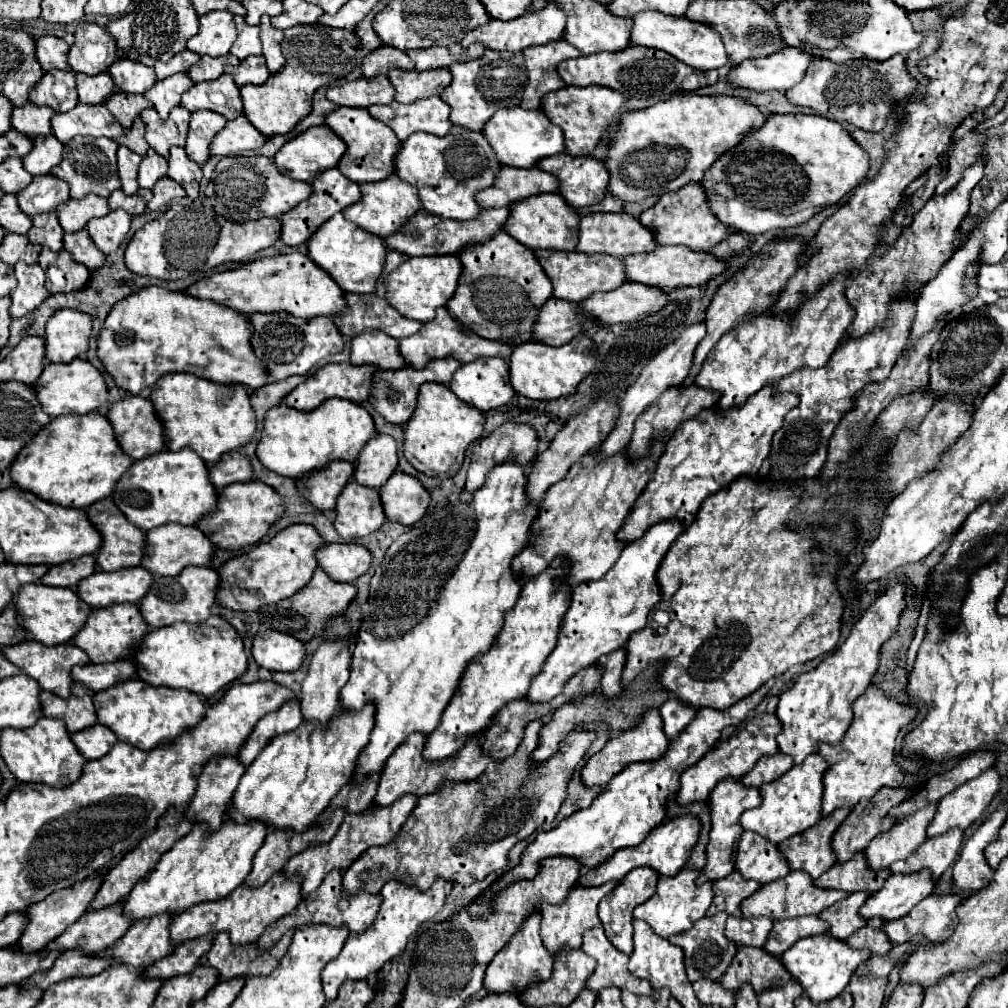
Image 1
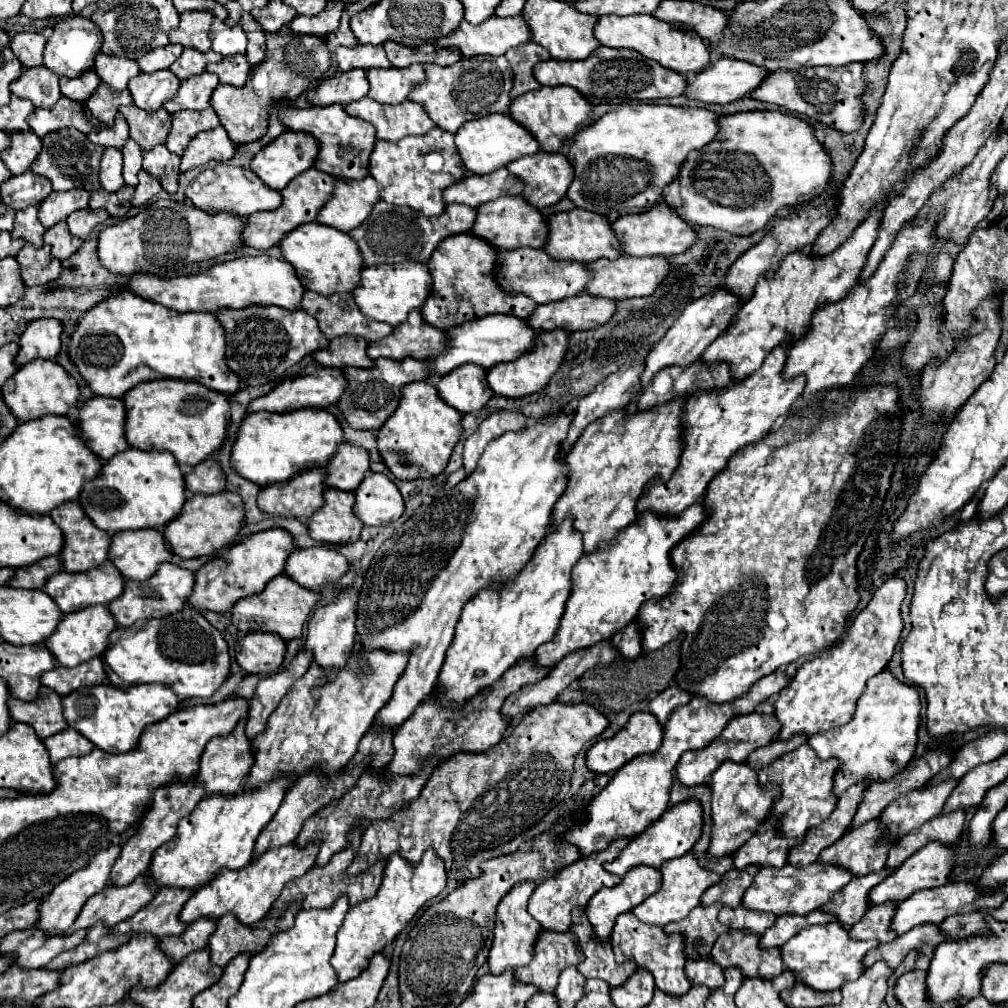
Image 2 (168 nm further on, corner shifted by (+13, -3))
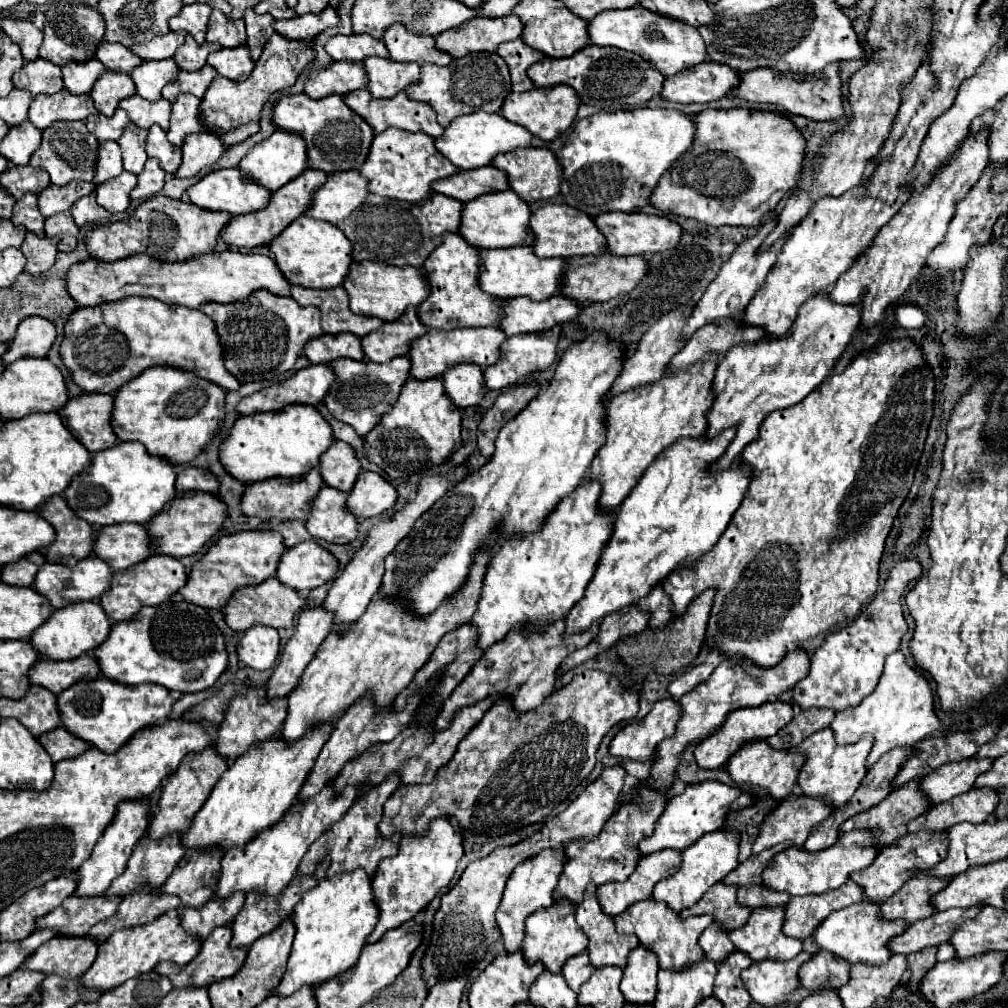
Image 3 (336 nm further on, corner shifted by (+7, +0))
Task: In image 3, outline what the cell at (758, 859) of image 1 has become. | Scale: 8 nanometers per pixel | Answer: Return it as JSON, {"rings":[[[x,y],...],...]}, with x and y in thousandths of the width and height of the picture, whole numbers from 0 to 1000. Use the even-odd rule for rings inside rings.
{"rings":[[[793,789],[787,795],[777,795],[755,816],[753,830],[747,836],[747,850],[777,834],[785,834],[791,842],[797,842],[803,826],[818,811],[820,801],[816,801],[816,797],[809,797],[809,793],[797,793],[797,789]]]}

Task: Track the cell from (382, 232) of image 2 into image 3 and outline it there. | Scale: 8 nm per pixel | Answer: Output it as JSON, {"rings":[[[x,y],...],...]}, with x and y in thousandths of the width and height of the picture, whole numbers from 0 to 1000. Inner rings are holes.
{"rings":[[[368,191],[364,195],[364,201],[360,201],[360,205],[352,209],[352,213],[346,213],[334,225],[350,241],[352,259],[370,257],[370,259],[380,259],[388,263],[418,265],[422,257],[426,255],[426,251],[436,243],[436,237],[439,231],[455,229],[457,209],[459,209],[459,201],[436,191],[428,193],[428,201],[408,203],[406,207],[402,201],[384,199],[378,193]]]}

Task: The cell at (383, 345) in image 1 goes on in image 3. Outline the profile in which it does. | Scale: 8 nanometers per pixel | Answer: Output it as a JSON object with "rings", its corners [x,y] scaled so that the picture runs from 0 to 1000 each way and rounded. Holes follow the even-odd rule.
{"rings":[[[348,330],[318,332],[316,336],[311,336],[309,340],[305,340],[303,352],[309,360],[328,360],[338,354],[346,354],[352,358],[362,356],[358,336]]]}

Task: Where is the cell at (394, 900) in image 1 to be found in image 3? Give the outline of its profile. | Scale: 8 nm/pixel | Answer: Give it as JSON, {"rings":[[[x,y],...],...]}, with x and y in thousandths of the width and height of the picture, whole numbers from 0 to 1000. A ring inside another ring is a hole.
{"rings":[[[432,813],[426,828],[420,832],[398,832],[396,846],[388,852],[380,852],[370,872],[370,894],[376,900],[376,914],[364,930],[364,936],[374,936],[382,924],[410,912],[439,880],[445,878],[457,850],[457,828],[443,813]]]}

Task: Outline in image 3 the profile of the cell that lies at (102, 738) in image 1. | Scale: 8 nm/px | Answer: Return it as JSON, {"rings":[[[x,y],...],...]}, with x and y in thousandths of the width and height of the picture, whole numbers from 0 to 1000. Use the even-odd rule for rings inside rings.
{"rings":[[[57,721],[45,729],[39,731],[39,737],[45,741],[45,745],[51,749],[53,757],[63,755],[63,753],[70,753],[76,751],[80,747],[84,747],[90,739],[78,731],[74,731],[72,727],[68,727],[64,721]]]}

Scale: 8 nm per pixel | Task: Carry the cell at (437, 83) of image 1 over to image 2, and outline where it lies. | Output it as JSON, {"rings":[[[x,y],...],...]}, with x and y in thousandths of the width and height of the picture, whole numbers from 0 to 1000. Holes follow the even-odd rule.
{"rings":[[[404,65],[404,67],[366,67],[366,97],[378,103],[398,103],[404,99],[408,87],[422,79],[420,65]]]}

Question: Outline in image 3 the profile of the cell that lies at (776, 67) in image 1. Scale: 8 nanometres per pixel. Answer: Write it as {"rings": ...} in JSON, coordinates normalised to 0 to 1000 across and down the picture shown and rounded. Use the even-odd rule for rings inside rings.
{"rings":[[[699,61],[693,66],[662,76],[658,96],[674,102],[703,102],[721,96],[735,80],[735,72],[723,64]]]}

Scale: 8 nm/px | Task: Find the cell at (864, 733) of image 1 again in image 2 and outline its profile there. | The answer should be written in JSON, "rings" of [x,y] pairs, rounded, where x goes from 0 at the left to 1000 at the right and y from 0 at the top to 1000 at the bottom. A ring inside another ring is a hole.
{"rings":[[[876,665],[860,677],[860,683],[850,696],[850,704],[838,720],[832,724],[822,724],[822,728],[809,728],[803,732],[803,740],[813,748],[813,752],[832,752],[836,754],[828,770],[828,788],[834,790],[844,778],[852,774],[884,774],[886,768],[896,762],[910,738],[910,724],[914,716],[914,696],[906,681],[892,677],[884,667]]]}

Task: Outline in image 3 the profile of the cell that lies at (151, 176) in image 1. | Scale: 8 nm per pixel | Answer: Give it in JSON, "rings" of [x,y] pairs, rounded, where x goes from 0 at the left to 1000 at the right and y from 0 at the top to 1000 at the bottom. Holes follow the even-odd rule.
{"rings":[[[130,124],[122,132],[122,138],[116,140],[120,144],[120,150],[122,150],[122,166],[124,166],[124,170],[134,172],[134,174],[138,174],[142,170],[142,164],[146,160],[144,138],[146,138],[146,130]]]}

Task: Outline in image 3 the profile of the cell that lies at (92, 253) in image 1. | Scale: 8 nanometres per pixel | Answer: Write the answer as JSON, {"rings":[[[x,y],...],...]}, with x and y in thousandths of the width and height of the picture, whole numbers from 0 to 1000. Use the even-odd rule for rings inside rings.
{"rings":[[[59,211],[45,219],[45,233],[59,237],[59,249],[72,249],[76,245],[76,233],[78,227],[72,221],[70,211]]]}

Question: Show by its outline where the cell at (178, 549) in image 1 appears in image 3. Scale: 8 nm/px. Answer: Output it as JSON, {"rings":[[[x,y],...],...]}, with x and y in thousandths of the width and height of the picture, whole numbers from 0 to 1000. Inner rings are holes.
{"rings":[[[116,519],[114,523],[102,523],[98,525],[98,533],[96,539],[92,543],[92,549],[102,555],[104,559],[108,559],[112,563],[112,566],[124,566],[140,557],[144,557],[146,553],[152,551],[150,545],[150,533],[146,529],[146,525],[138,519]]]}

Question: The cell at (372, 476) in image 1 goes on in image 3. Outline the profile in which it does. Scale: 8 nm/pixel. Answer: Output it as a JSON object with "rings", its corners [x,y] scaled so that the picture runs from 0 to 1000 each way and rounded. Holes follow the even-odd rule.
{"rings":[[[332,438],[322,447],[316,463],[318,463],[320,477],[326,483],[338,485],[342,489],[348,487],[348,483],[352,481],[356,469],[360,467],[352,445],[348,441],[344,441],[342,438]]]}

